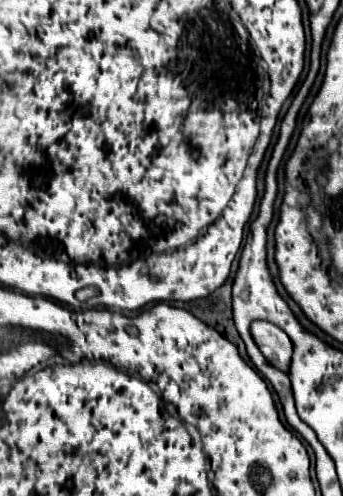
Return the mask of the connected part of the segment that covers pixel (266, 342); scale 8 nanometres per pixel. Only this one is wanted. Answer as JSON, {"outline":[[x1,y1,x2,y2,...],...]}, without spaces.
{"outline":[[256,320,250,326,250,330,252,330,252,338,258,344,260,352,264,354,264,358,270,360,270,364,274,368,288,374,290,362,292,362,292,342,290,342,290,338,282,330,278,330,274,324,264,322,264,320]]}

